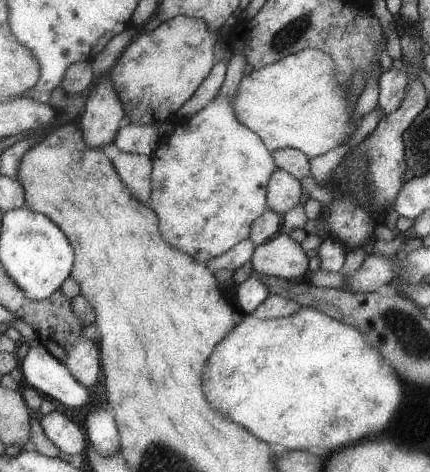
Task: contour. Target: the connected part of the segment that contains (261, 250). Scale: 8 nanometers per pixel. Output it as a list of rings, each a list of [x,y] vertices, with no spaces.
[[[278,234],[257,245],[251,258],[254,272],[289,281],[305,280],[309,276],[309,258],[300,243],[288,234]]]

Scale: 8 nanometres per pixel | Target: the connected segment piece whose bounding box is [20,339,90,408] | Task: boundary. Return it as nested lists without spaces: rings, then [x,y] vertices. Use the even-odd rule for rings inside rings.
[[[30,341],[26,357],[21,359],[23,378],[41,393],[66,408],[84,408],[90,402],[90,392],[70,369],[41,341]]]

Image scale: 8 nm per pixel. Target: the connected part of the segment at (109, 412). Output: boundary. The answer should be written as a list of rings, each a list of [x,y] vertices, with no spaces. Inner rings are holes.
[[[102,404],[96,412],[86,418],[88,442],[96,448],[98,454],[114,454],[119,448],[120,432],[116,426],[114,410],[109,404]]]

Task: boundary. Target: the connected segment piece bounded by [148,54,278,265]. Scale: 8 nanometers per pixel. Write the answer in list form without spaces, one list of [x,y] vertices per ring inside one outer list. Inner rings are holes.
[[[233,54],[226,77],[218,94],[202,110],[189,119],[176,118],[174,130],[159,141],[159,147],[149,154],[154,162],[153,192],[148,204],[159,213],[159,229],[168,244],[187,252],[195,261],[206,262],[228,252],[251,235],[255,220],[267,211],[267,187],[278,166],[274,153],[263,138],[236,118],[232,100],[238,94],[246,70],[246,56]]]

